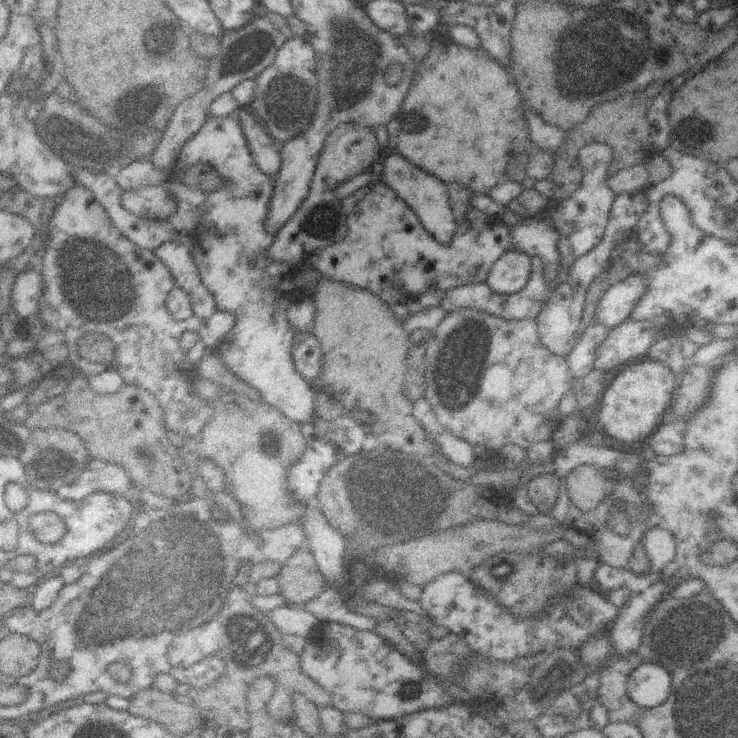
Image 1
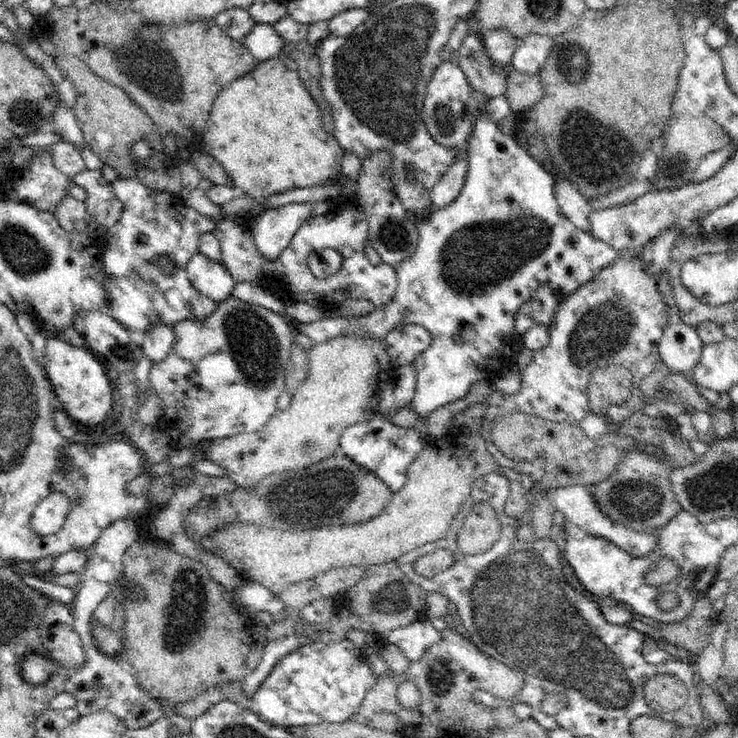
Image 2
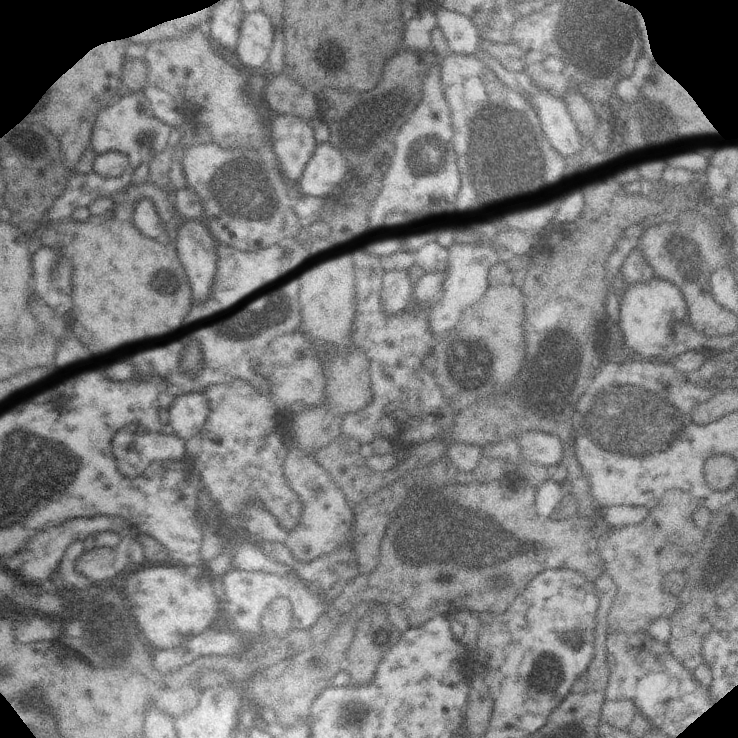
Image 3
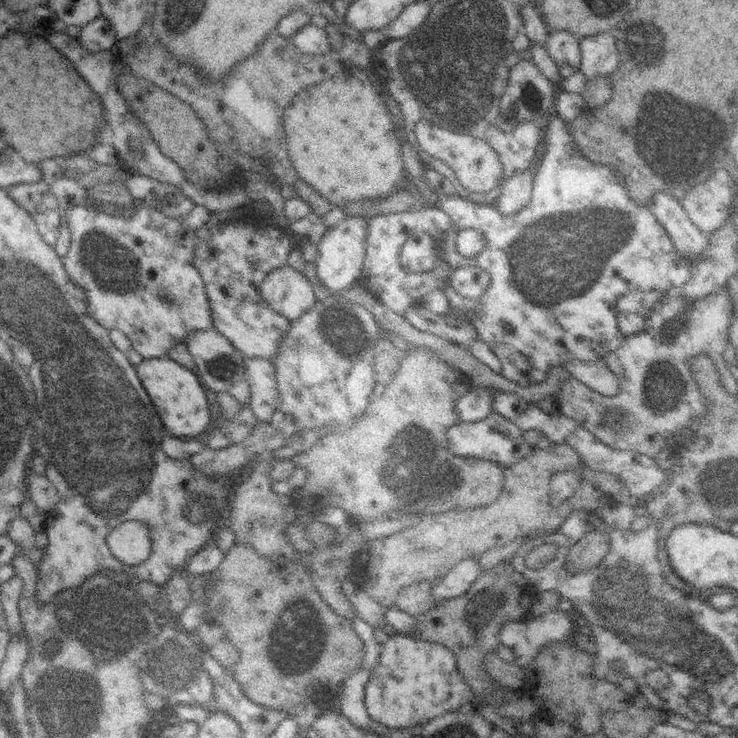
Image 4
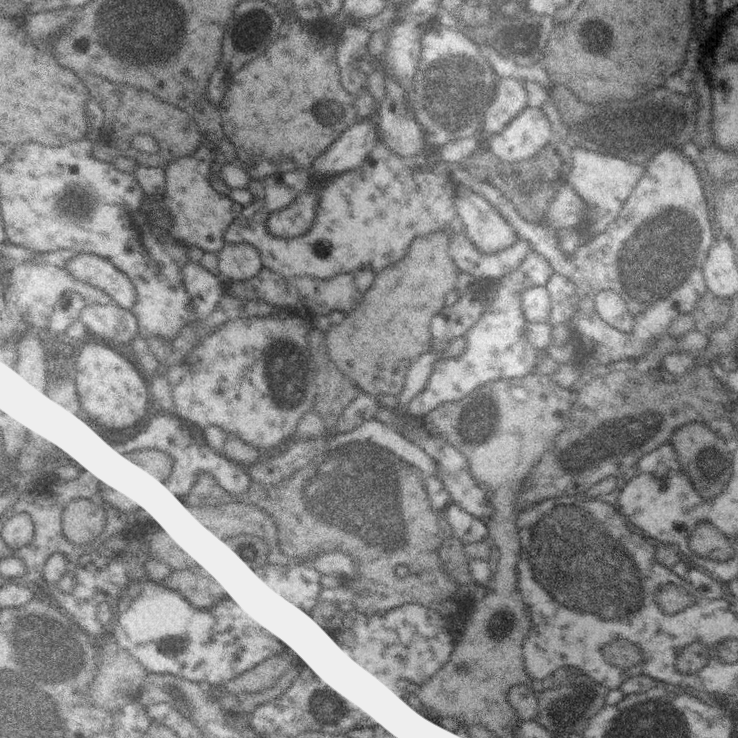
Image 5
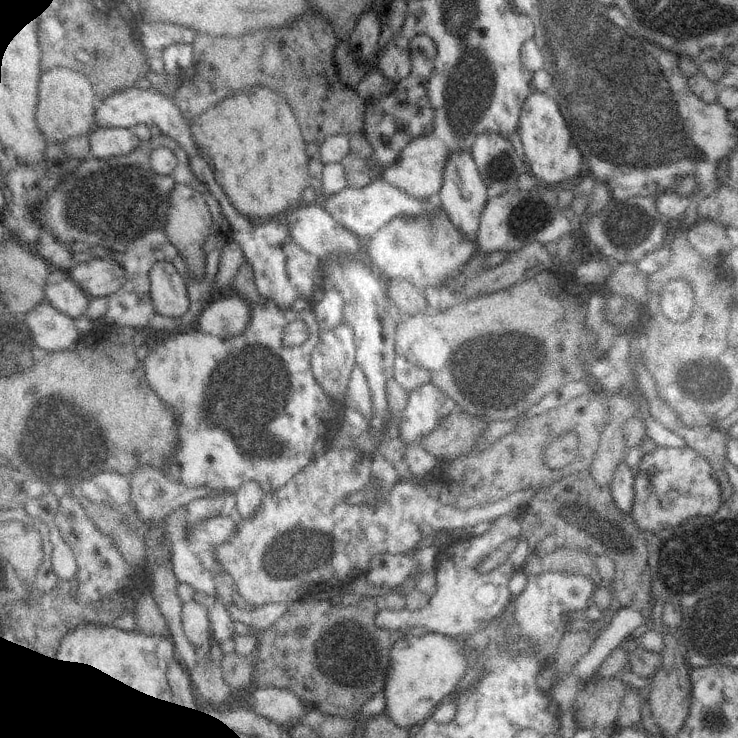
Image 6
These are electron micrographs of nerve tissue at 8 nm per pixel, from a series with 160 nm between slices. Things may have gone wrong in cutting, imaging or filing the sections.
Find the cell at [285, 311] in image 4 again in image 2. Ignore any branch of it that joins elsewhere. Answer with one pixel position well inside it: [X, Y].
[341, 224]

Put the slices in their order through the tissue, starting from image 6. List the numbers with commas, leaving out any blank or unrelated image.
6, 4, 2, 1, 5, 3

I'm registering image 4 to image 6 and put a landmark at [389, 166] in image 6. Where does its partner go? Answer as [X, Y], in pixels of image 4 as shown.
[280, 272]

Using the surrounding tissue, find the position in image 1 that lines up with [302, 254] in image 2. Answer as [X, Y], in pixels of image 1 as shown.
[419, 247]

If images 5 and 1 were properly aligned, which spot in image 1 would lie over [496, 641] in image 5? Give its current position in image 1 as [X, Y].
[249, 652]

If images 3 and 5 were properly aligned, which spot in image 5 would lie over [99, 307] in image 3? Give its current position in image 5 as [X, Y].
[257, 90]

